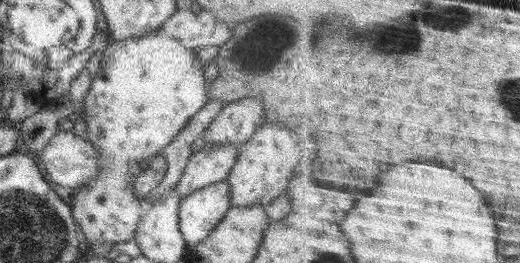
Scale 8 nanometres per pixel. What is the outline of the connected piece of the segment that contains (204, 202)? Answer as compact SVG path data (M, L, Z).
M227 181L191 191L180 203L179 230L186 244L196 246L221 222L232 208Z

